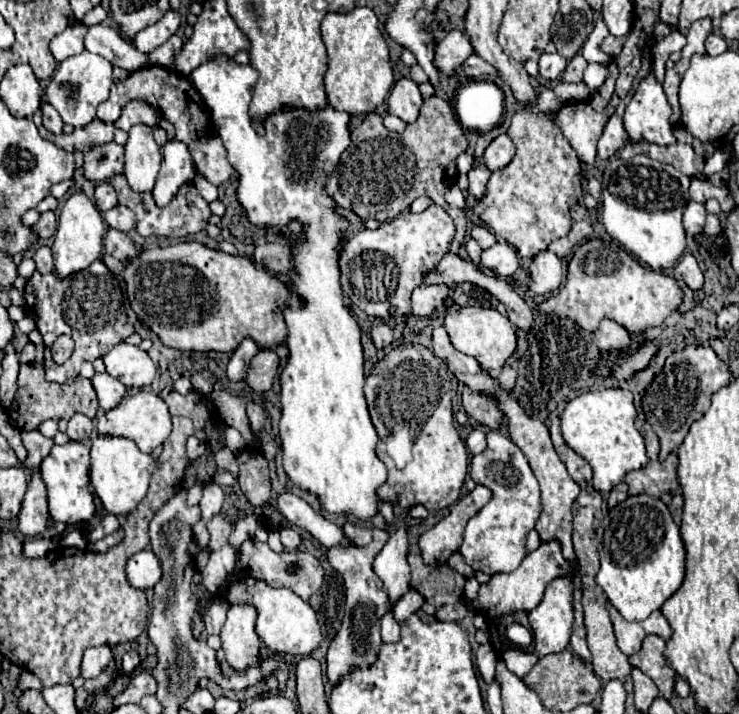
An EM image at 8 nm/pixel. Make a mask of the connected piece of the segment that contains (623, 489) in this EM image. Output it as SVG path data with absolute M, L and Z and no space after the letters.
M622 482L622 484L618 484L612 492L610 492L610 498L608 498L608 506L610 508L614 508L616 504L620 504L620 502L624 502L628 498L628 486L626 486L626 482Z

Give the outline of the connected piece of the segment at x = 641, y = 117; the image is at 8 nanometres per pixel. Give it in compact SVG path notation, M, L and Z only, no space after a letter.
M650 74L640 82L634 98L624 112L624 128L632 142L652 142L658 146L676 144L670 126L672 108L662 92L662 86Z

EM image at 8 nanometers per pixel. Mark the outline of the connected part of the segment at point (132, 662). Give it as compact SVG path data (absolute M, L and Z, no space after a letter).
M130 650L130 652L122 658L122 670L124 670L126 674L132 674L132 672L138 668L138 664L140 664L140 656L138 656L138 652L134 652L134 650Z

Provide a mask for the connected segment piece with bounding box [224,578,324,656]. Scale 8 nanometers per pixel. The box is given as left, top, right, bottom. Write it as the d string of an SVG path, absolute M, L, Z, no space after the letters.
M246 578L246 580L232 580L230 586L224 592L226 600L232 604L254 604L258 610L258 622L256 622L256 632L260 636L260 640L278 654L300 654L300 656L308 656L312 654L320 642L322 642L322 630L316 618L316 612L312 610L312 606L302 600L300 596L296 596L292 590L288 588L270 588L266 582L256 580L256 578Z

